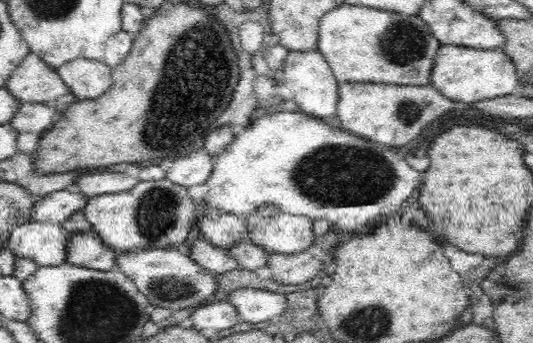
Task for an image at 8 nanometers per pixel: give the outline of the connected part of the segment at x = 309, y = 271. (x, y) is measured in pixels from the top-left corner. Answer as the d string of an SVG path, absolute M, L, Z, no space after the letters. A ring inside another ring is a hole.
M304 250L300 253L286 255L271 253L266 262L266 273L283 284L301 284L312 280L319 270L324 270L327 260L318 260Z

